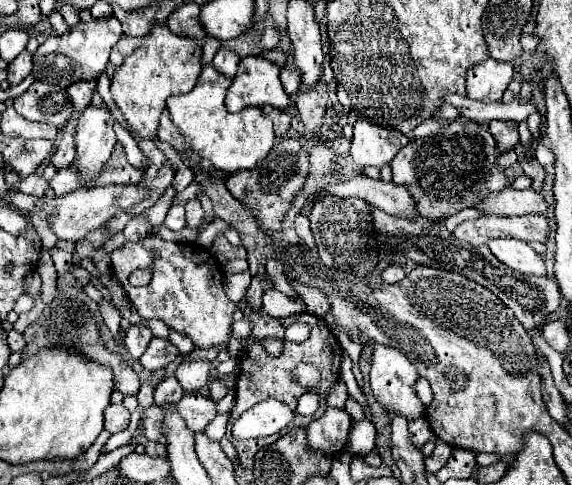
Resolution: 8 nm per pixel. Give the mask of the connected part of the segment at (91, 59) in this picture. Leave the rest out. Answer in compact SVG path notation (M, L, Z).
M99 18L91 22L81 22L69 28L67 34L53 36L37 48L37 52L33 54L33 64L39 64L39 66L33 68L33 76L39 78L39 72L37 72L39 68L41 72L47 72L47 80L63 80L63 88L79 80L91 80L105 70L109 52L117 44L121 34L123 30L117 18Z

